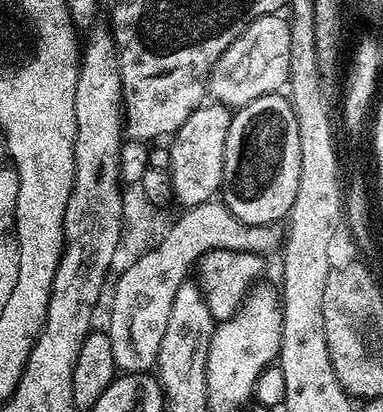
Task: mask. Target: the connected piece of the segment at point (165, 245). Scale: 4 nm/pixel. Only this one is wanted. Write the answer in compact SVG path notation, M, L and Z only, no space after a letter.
M212 200L205 204L197 204L196 206L186 207L182 211L183 215L172 224L171 227L166 227L165 233L158 239L154 249L145 252L139 260L134 261L128 269L121 275L118 275L114 279L115 291L111 294L111 319L108 320L107 326L105 326L105 332L111 337L111 347L113 348L113 360L115 361L116 367L120 371L129 374L141 374L150 371L154 367L157 356L159 355L159 349L161 348L161 339L165 337L165 328L169 324L169 311L173 309L173 296L177 296L177 288L181 288L181 284L188 281L190 272L192 273L193 267L198 263L199 259L203 255L208 254L210 250L228 250L229 252L249 252L250 254L262 254L264 256L270 255L270 250L278 251L281 246L281 230L278 225L272 224L269 226L250 226L245 224L241 220L237 220L237 216L233 216L233 212L229 207L224 204L221 200Z

